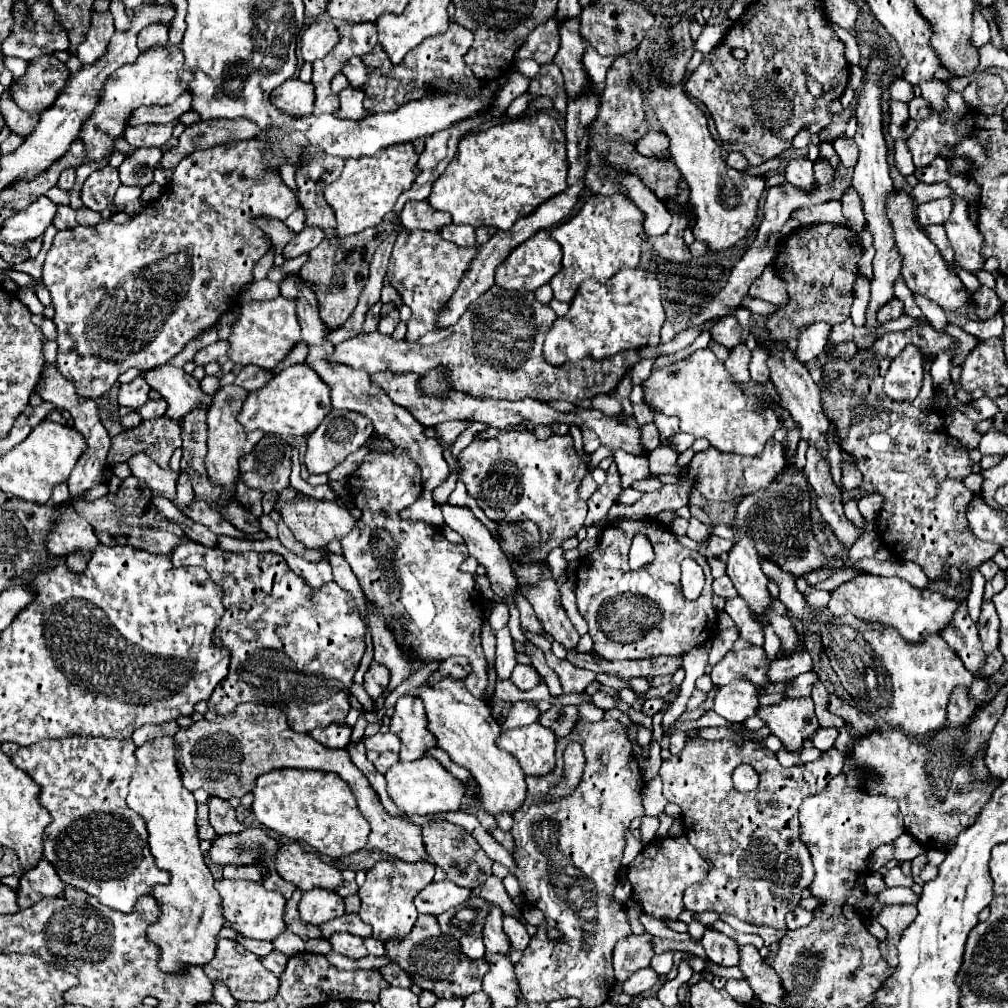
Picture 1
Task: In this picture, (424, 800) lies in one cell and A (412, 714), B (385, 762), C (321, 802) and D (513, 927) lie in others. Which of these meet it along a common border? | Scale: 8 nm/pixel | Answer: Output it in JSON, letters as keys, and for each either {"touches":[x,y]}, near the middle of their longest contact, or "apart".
{"A":{"touches":[411,760]},"B":{"touches":[390,767]},"C":"apart","D":"apart"}

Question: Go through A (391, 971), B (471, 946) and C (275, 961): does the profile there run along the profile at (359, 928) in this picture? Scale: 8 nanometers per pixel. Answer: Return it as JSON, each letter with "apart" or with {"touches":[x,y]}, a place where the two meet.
{"A":"apart","B":"apart","C":"apart"}

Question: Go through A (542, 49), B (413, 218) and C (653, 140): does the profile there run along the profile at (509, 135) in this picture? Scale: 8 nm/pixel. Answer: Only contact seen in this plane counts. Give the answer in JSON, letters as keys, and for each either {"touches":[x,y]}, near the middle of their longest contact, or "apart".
{"A":"apart","B":{"touches":[440,210]},"C":"apart"}

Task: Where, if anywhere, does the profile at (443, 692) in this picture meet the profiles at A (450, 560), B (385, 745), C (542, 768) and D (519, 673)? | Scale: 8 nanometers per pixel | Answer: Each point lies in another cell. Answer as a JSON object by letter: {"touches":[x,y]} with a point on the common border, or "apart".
{"A":{"touches":[469,692]},"B":"apart","C":{"touches":[510,754]},"D":"apart"}

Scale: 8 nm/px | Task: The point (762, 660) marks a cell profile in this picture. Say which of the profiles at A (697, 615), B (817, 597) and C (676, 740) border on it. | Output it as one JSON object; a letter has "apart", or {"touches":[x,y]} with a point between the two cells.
{"A":"apart","B":"apart","C":"apart"}

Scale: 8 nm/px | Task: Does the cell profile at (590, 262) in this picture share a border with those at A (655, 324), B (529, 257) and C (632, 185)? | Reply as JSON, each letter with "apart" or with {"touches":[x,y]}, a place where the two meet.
{"A":{"touches":[602,282]},"B":{"touches":[561,251]},"C":{"touches":[641,211]}}

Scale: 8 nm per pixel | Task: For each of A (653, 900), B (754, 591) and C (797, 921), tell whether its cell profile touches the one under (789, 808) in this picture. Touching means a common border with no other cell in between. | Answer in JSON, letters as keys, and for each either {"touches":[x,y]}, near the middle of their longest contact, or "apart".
{"A":{"touches":[701,857]},"B":"apart","C":{"touches":[787,913]}}

